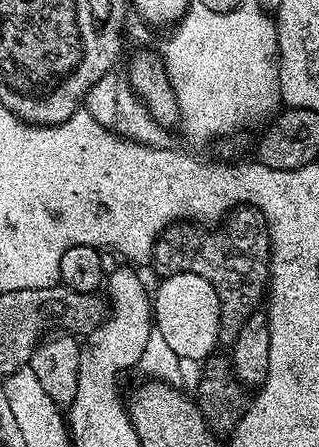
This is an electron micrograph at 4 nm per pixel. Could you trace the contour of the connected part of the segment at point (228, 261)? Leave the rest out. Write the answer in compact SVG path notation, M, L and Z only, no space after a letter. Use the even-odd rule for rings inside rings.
M238 206L216 226L193 222L189 228L189 271L207 278L219 294L220 343L232 346L243 322L262 307L269 287L269 229L257 208Z

